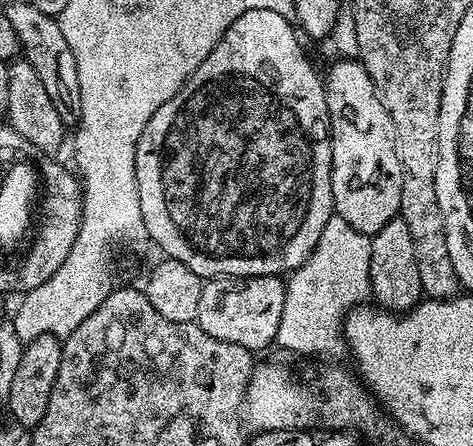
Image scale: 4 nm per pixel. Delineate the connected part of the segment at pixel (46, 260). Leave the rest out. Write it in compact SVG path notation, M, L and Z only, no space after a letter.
M53 155L47 160L42 160L42 172L46 172L46 188L50 188L46 196L50 196L50 200L46 200L46 228L42 228L42 236L38 236L38 244L34 244L34 256L30 256L30 264L26 264L26 272L22 272L26 293L40 286L48 278L52 278L56 270L60 270L60 262L64 262L68 250L72 250L72 242L76 242L78 227L82 224L83 196L79 177L73 171L70 173Z

